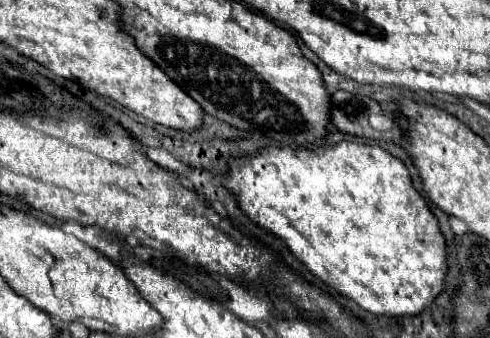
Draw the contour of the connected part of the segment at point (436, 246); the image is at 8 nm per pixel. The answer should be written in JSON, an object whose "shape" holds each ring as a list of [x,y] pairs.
{"shape":[[[339,142],[319,148],[261,148],[253,156],[231,158],[223,184],[233,192],[241,212],[259,228],[277,236],[313,276],[375,316],[419,314],[445,286],[445,238],[437,218],[413,188],[403,162],[381,146]]]}

